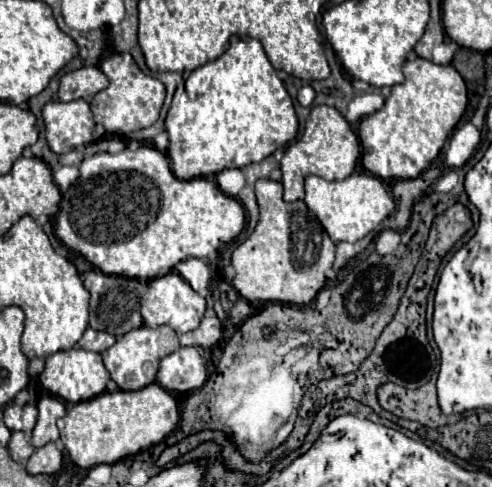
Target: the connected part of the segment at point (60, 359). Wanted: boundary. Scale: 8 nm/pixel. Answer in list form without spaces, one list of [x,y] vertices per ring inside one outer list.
[[[72,348],[72,350],[62,350],[46,358],[46,368],[40,374],[40,384],[50,390],[52,394],[62,396],[66,402],[82,402],[90,400],[106,390],[106,382],[110,380],[110,374],[102,362],[102,356],[98,352],[86,352],[82,348]]]

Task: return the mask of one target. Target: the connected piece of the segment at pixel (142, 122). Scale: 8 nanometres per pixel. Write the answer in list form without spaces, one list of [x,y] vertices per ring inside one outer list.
[[[112,54],[112,56],[104,58],[100,62],[100,70],[110,80],[110,86],[106,90],[98,92],[90,102],[96,124],[104,126],[106,132],[110,132],[110,134],[126,136],[130,132],[148,128],[158,120],[160,108],[162,108],[164,96],[166,96],[164,84],[160,80],[144,74],[136,66],[132,56],[128,56],[128,54]]]

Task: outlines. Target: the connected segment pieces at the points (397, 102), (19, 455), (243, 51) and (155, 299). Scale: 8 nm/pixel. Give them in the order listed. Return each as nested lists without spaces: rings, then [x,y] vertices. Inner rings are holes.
[[[424,58],[404,64],[404,82],[392,86],[384,106],[360,120],[358,138],[362,144],[362,166],[382,178],[416,178],[438,156],[446,138],[462,118],[468,94],[462,76],[454,66],[440,66]]]
[[[12,432],[12,440],[8,444],[8,450],[12,454],[12,458],[18,462],[18,464],[26,464],[28,458],[32,456],[35,448],[32,446],[31,437],[24,432]]]
[[[232,36],[230,48],[222,56],[196,68],[177,88],[167,114],[164,126],[170,136],[168,154],[172,172],[180,180],[210,178],[226,168],[244,168],[248,164],[262,162],[278,148],[292,142],[298,134],[298,118],[294,114],[292,98],[272,68],[262,44],[254,38]]]
[[[170,272],[170,274],[162,276],[162,278],[152,280],[148,292],[142,298],[144,324],[148,328],[158,328],[158,326],[166,324],[176,334],[184,334],[184,332],[194,330],[200,324],[200,320],[204,316],[204,310],[206,310],[206,300],[200,294],[196,294],[192,290],[192,286],[184,278],[180,278],[176,272]]]

